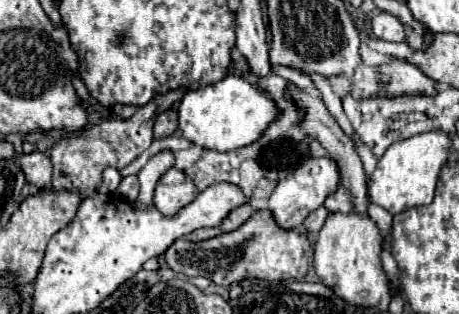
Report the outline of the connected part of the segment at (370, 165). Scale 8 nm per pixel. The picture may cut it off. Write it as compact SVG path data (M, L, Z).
M355 133L353 141L356 144L357 152L363 162L363 167L367 175L367 185L371 180L371 173L375 170L377 165L377 158L373 155L372 151L363 143L359 136Z

